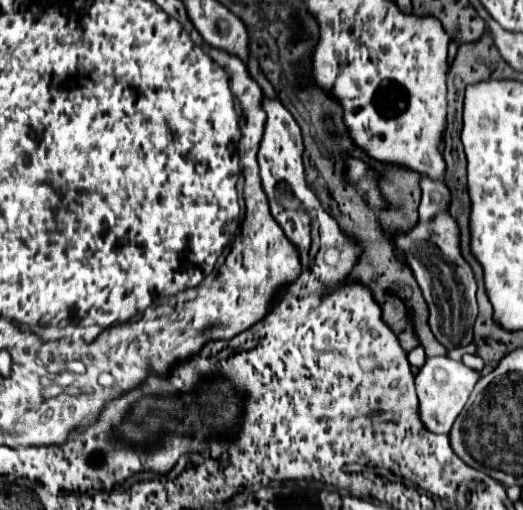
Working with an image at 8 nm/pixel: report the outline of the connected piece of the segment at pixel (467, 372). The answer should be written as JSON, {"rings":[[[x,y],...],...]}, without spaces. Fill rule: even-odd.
{"rings":[[[431,357],[421,367],[421,373],[415,377],[415,389],[419,399],[419,417],[427,431],[431,433],[449,433],[451,423],[457,419],[459,411],[465,407],[469,393],[479,381],[479,373],[461,365],[461,361],[453,361],[449,357]]]}

